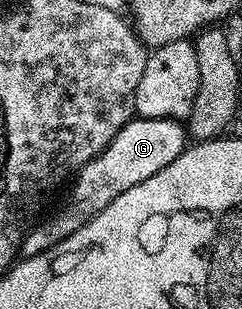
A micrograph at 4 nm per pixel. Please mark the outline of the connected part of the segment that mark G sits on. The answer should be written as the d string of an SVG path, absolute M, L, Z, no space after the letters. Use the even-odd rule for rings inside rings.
M131 118L120 129L120 133L112 137L110 144L73 176L66 204L55 215L48 216L46 220L43 218L31 226L22 240L21 254L39 255L52 249L52 245L64 241L64 237L76 233L76 229L92 221L92 217L96 217L109 203L116 201L120 193L128 193L132 185L148 181L148 177L160 173L164 165L172 165L172 161L176 161L176 157L180 157L187 146L188 132L179 120Z

